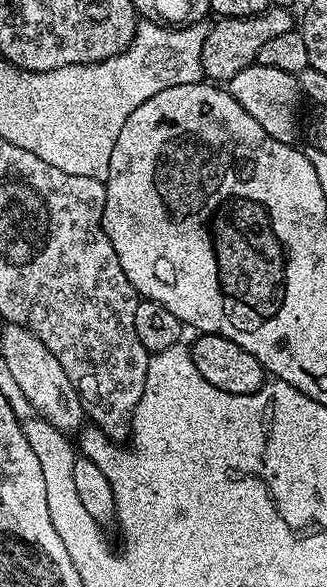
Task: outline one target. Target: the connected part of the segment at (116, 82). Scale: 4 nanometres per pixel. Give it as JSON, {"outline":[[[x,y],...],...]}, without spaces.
{"outline":[[[142,20],[129,46],[108,60],[39,74],[19,70],[24,152],[40,156],[44,164],[52,164],[52,168],[60,168],[68,176],[92,176],[92,180],[105,182],[112,148],[116,148],[116,136],[120,136],[124,120],[164,88],[203,81],[200,52],[206,31],[202,24],[172,26]]]}

